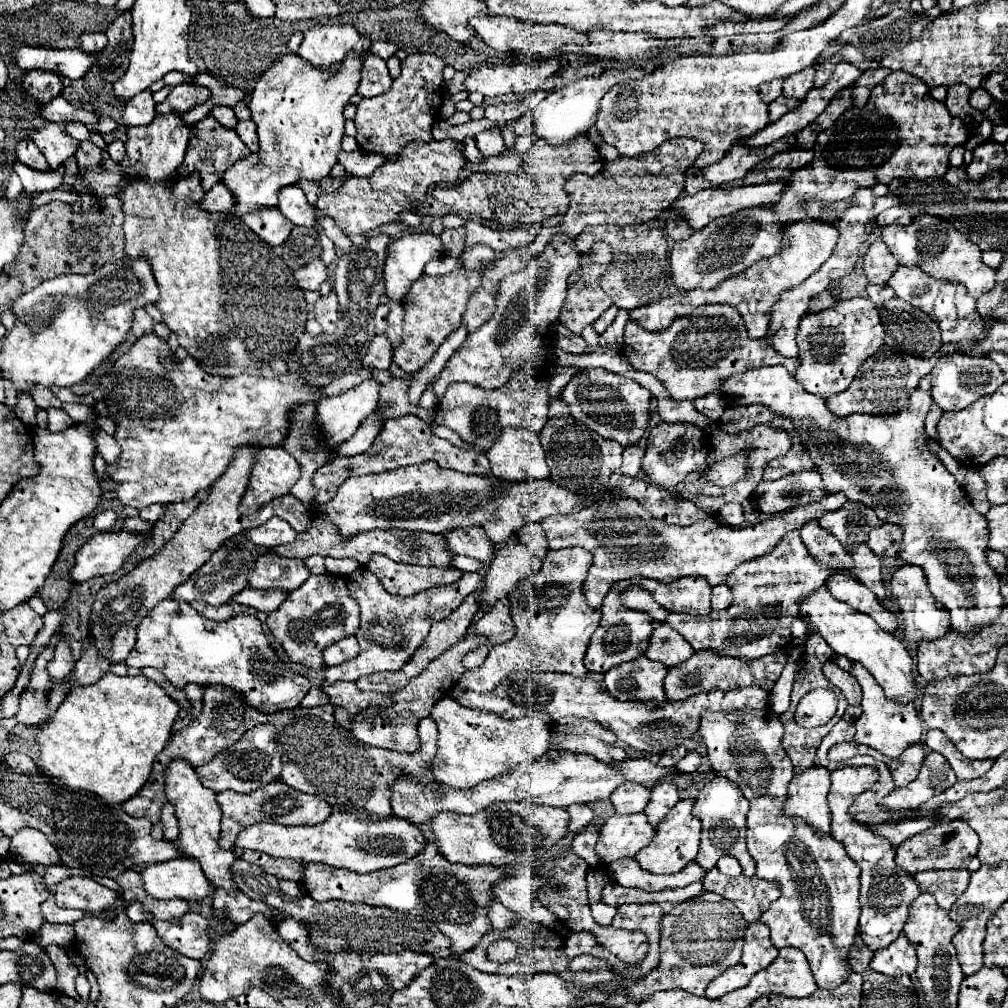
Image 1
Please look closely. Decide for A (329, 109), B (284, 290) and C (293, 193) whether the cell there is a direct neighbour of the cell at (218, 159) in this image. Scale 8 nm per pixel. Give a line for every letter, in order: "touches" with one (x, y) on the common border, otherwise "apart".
A: touches (233, 163)
B: touches (189, 175)
C: apart

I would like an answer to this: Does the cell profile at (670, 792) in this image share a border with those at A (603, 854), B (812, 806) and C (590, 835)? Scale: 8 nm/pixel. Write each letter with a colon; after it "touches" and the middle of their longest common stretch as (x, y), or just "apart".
A: touches (648, 821)
B: apart
C: apart

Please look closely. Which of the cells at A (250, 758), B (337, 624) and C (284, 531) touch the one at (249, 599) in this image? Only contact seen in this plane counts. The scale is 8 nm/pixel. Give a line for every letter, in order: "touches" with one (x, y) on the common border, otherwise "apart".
A: apart
B: touches (279, 605)
C: apart

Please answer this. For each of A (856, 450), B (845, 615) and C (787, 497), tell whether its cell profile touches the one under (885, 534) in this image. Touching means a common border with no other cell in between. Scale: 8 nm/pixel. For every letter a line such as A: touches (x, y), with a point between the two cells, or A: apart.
A: touches (901, 534)
B: apart
C: apart

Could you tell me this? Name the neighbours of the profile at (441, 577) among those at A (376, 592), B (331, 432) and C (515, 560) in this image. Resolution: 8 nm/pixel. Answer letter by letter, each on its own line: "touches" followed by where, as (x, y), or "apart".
A: touches (409, 595)
B: apart
C: apart

